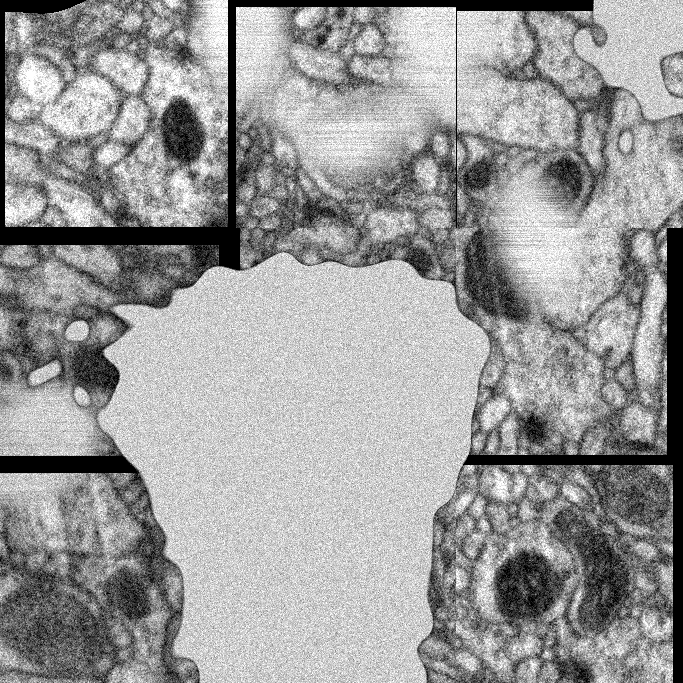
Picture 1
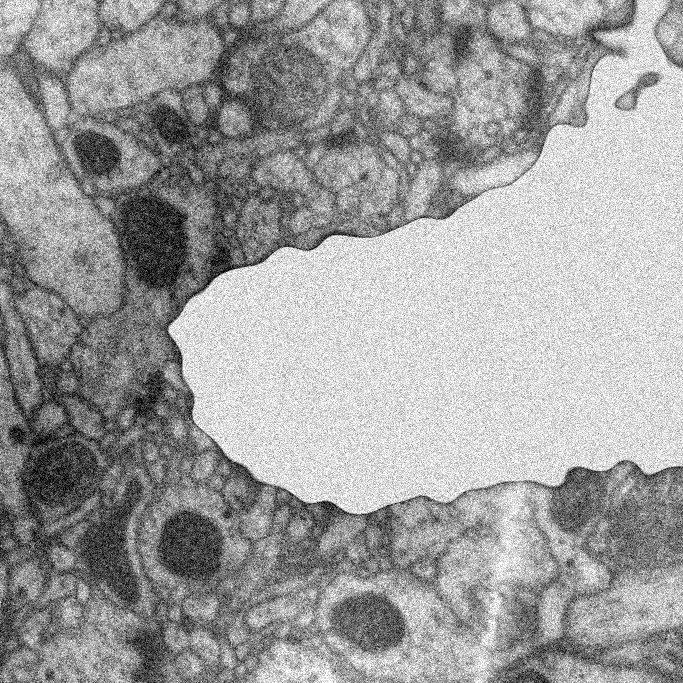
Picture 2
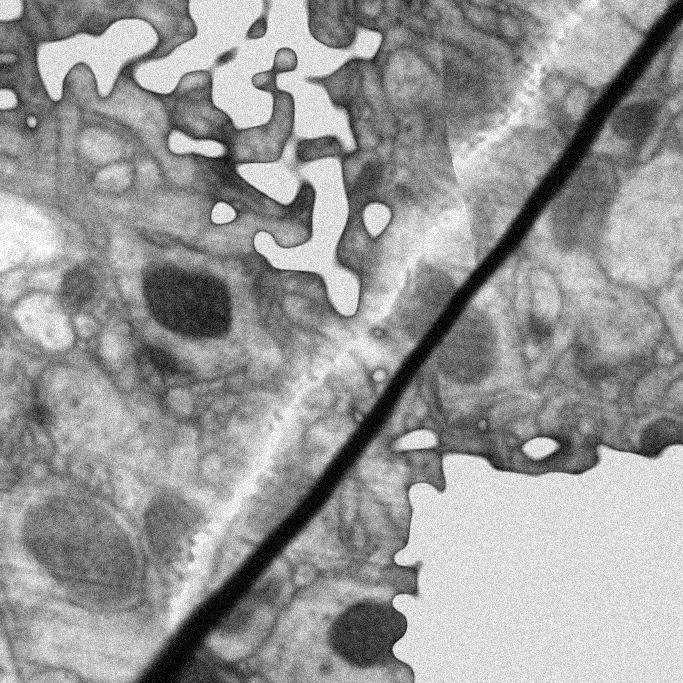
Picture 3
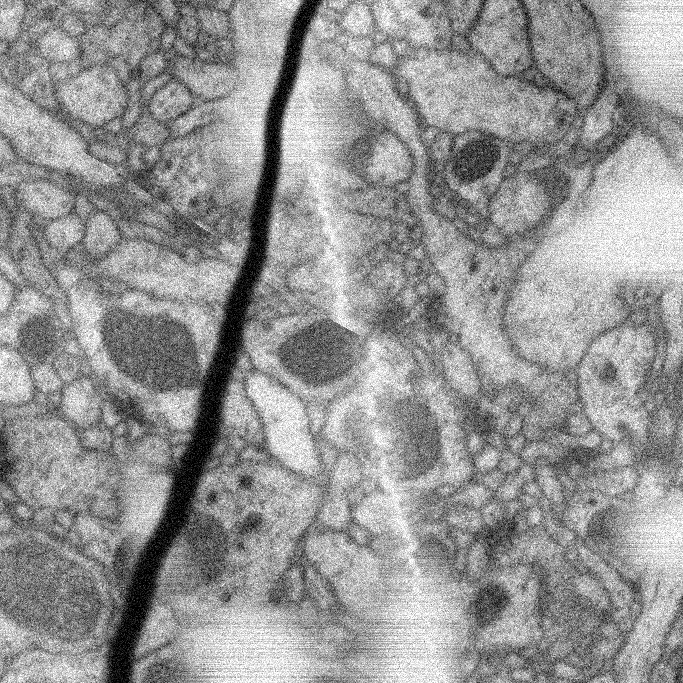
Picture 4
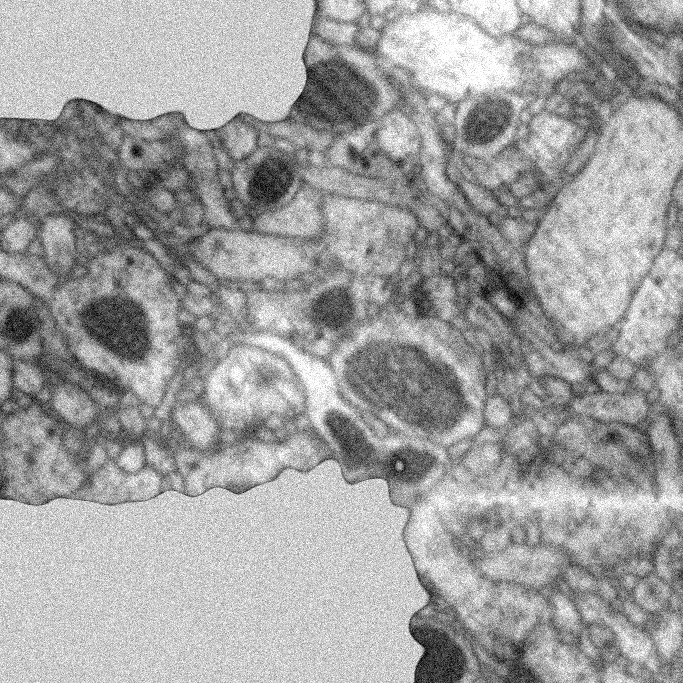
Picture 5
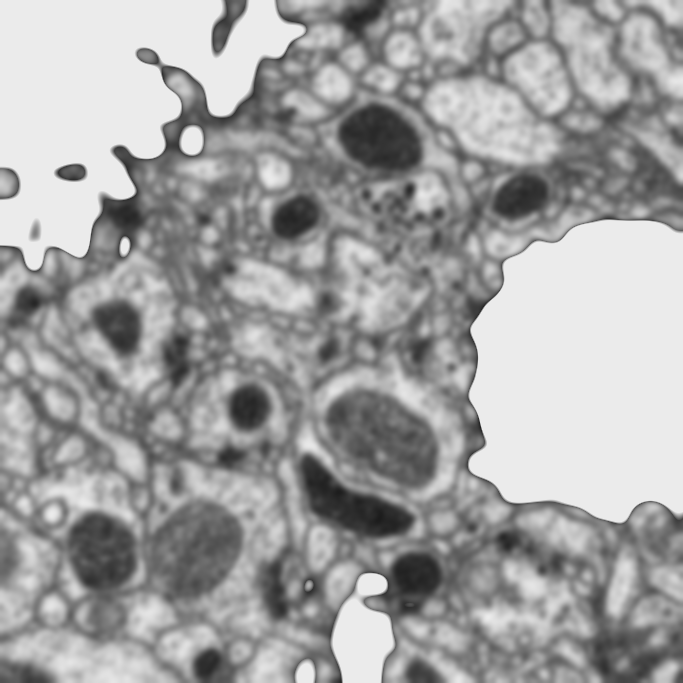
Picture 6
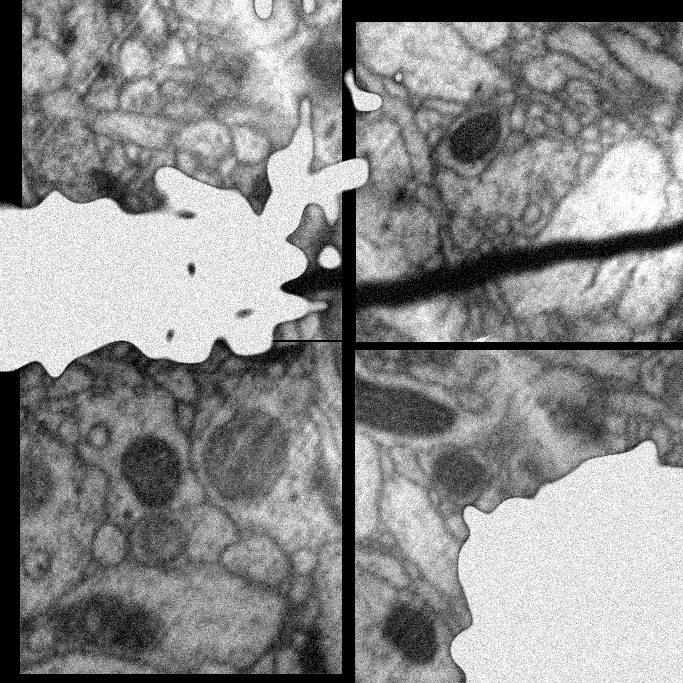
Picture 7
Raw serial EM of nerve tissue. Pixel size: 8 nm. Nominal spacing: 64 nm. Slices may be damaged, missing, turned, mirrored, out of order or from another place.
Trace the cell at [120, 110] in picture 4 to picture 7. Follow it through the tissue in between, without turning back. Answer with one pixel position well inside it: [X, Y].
[40, 68]

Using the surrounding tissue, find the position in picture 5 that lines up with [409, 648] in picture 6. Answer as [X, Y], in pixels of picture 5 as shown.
[486, 582]

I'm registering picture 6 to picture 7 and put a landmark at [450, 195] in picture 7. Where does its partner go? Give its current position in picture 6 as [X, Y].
[488, 245]

